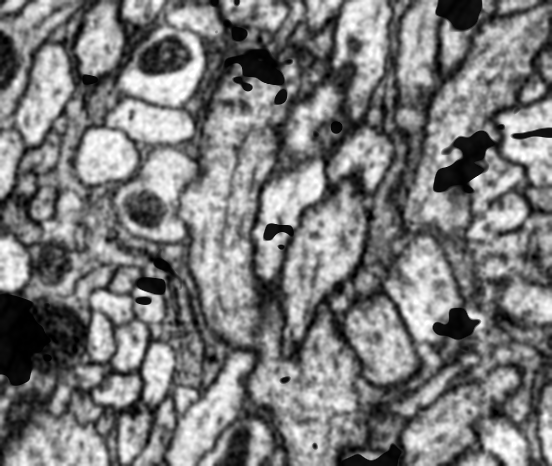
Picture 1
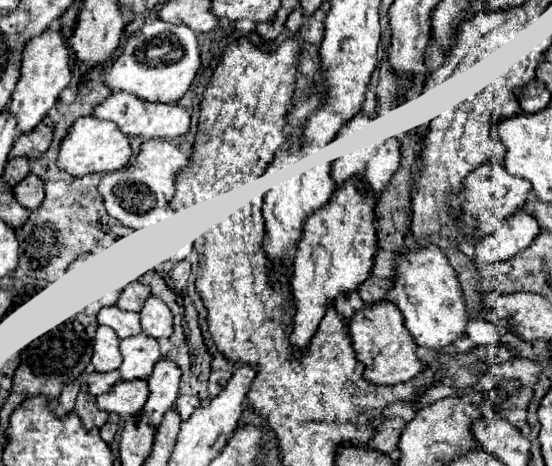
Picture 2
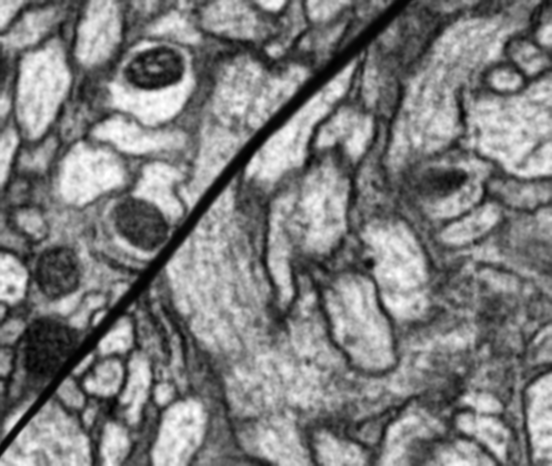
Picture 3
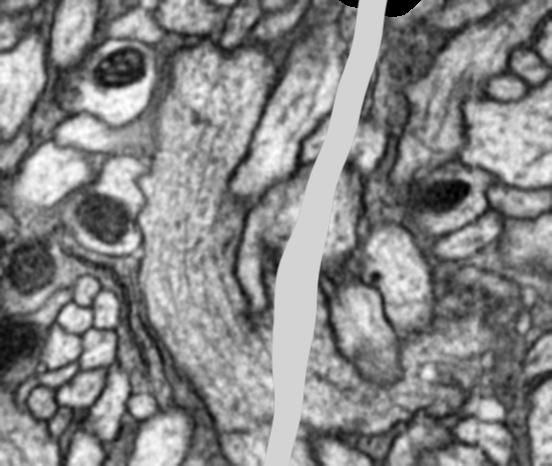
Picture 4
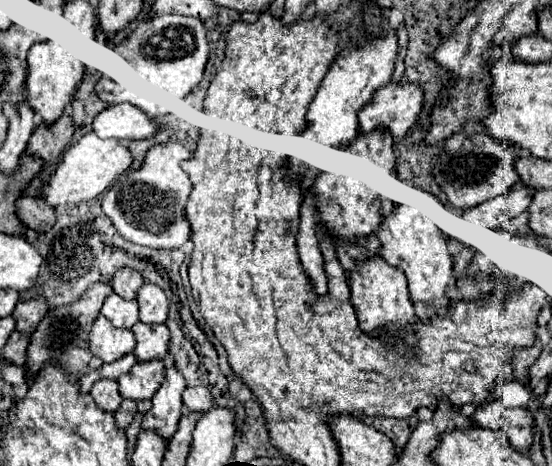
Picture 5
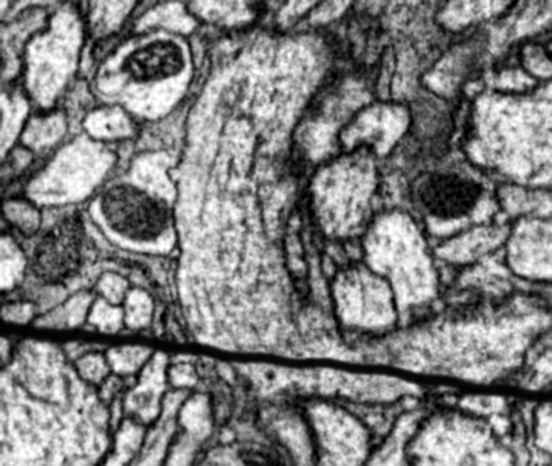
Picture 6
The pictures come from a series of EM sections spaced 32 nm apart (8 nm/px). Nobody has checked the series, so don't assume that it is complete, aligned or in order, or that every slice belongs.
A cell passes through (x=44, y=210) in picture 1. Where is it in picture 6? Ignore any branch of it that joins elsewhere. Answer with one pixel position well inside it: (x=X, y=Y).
(x=21, y=214)

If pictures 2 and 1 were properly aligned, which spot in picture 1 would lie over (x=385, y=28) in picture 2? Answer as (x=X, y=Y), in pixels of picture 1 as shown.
(x=393, y=40)

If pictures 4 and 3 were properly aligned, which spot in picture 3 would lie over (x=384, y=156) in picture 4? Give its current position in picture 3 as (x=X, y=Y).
(x=375, y=139)

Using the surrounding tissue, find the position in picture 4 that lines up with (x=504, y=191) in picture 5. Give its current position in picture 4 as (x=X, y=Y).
(x=473, y=219)

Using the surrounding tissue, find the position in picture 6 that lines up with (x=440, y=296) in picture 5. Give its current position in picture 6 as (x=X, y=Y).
(x=427, y=310)

